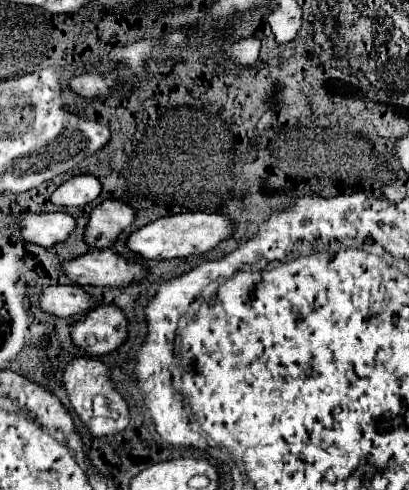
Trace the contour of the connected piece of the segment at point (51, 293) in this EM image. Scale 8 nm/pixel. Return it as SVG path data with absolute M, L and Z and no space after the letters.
M48 285L40 295L40 311L54 317L80 317L94 307L94 301L78 285Z

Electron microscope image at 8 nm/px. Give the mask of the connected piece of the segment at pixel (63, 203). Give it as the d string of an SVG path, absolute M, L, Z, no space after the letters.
M78 175L62 183L50 197L58 207L80 207L94 201L102 191L102 185L92 175Z

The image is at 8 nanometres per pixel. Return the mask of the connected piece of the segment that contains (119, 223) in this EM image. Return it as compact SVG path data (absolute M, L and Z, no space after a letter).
M102 201L88 217L84 241L90 247L110 247L116 237L134 221L134 209L122 201Z

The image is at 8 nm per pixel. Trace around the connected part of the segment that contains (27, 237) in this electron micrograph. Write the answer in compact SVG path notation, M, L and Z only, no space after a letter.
M24 213L18 221L20 235L26 243L52 247L64 241L74 229L74 217L68 213Z

